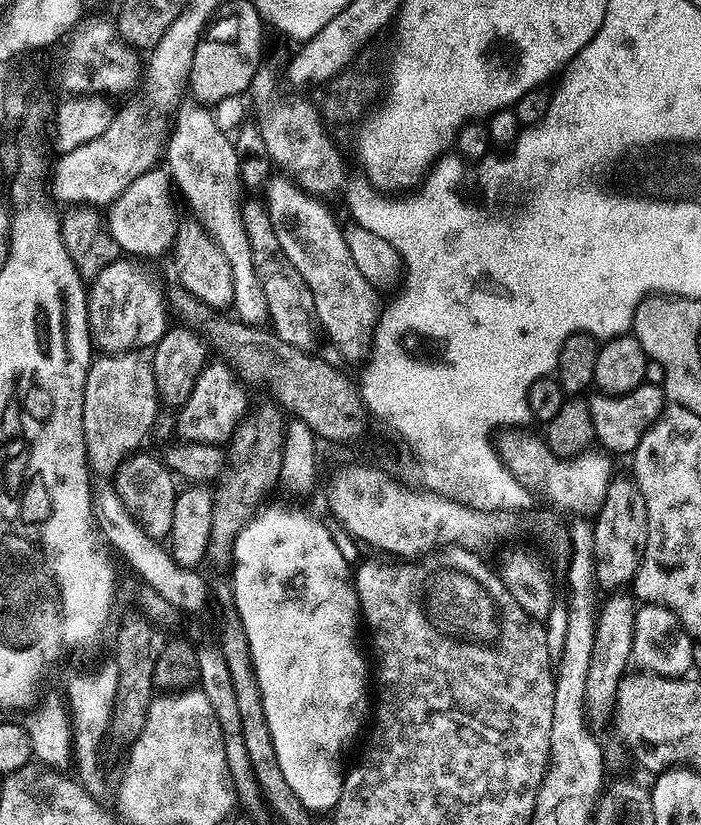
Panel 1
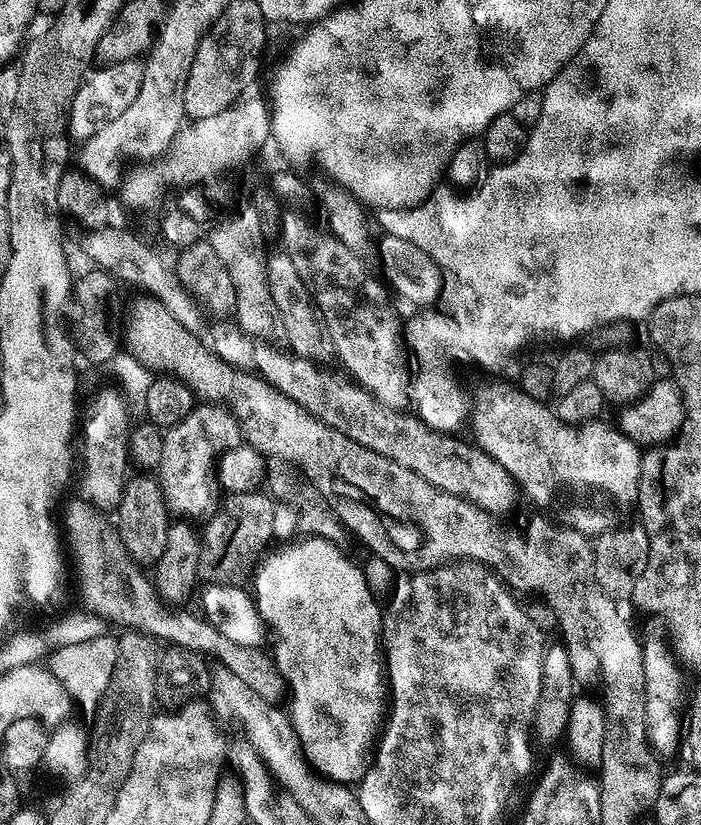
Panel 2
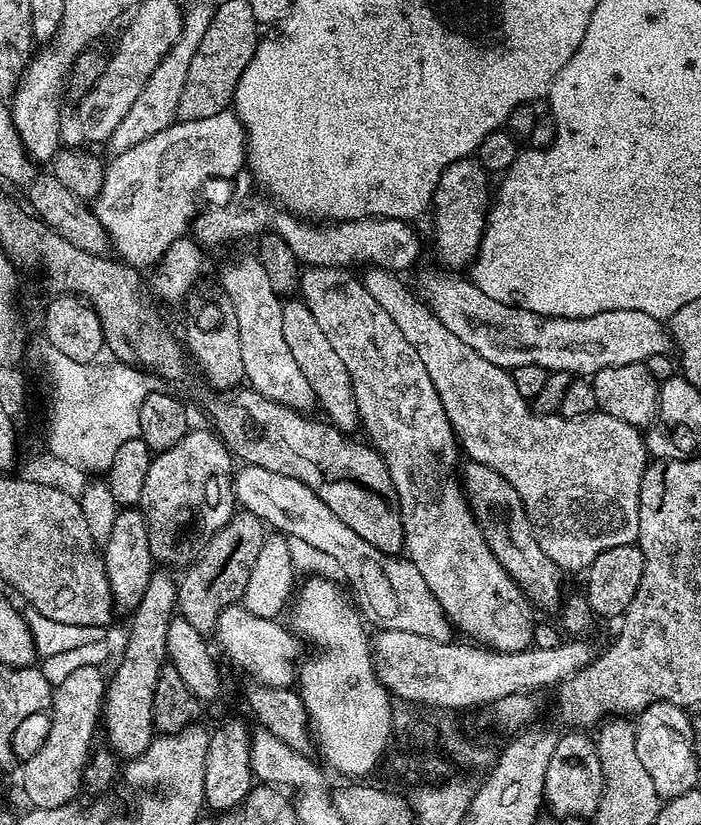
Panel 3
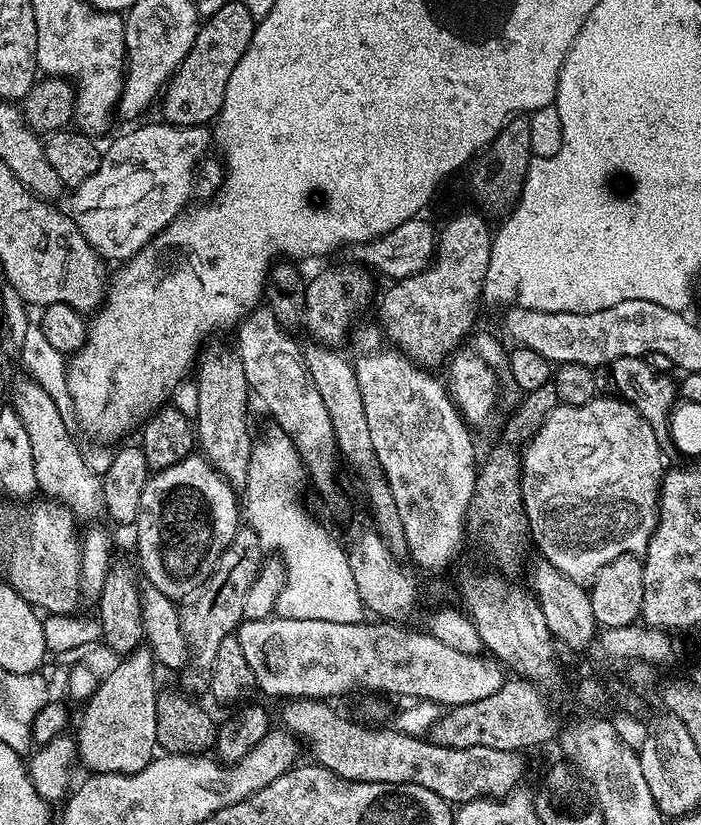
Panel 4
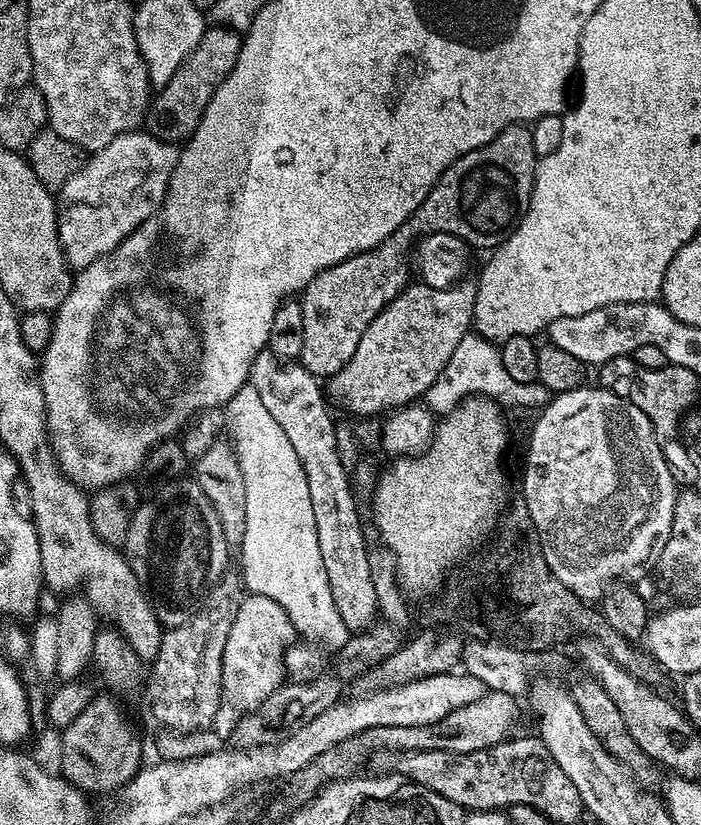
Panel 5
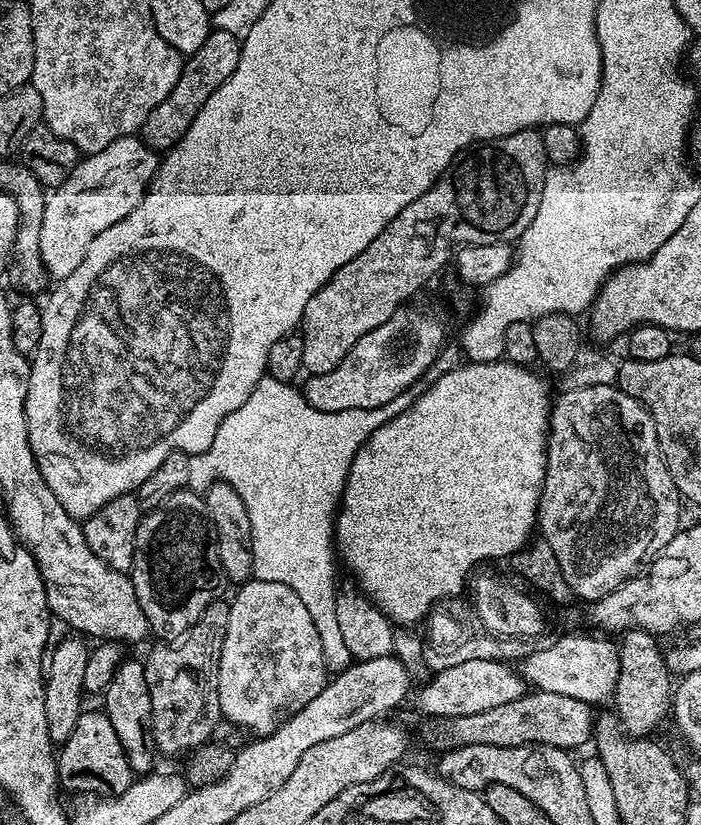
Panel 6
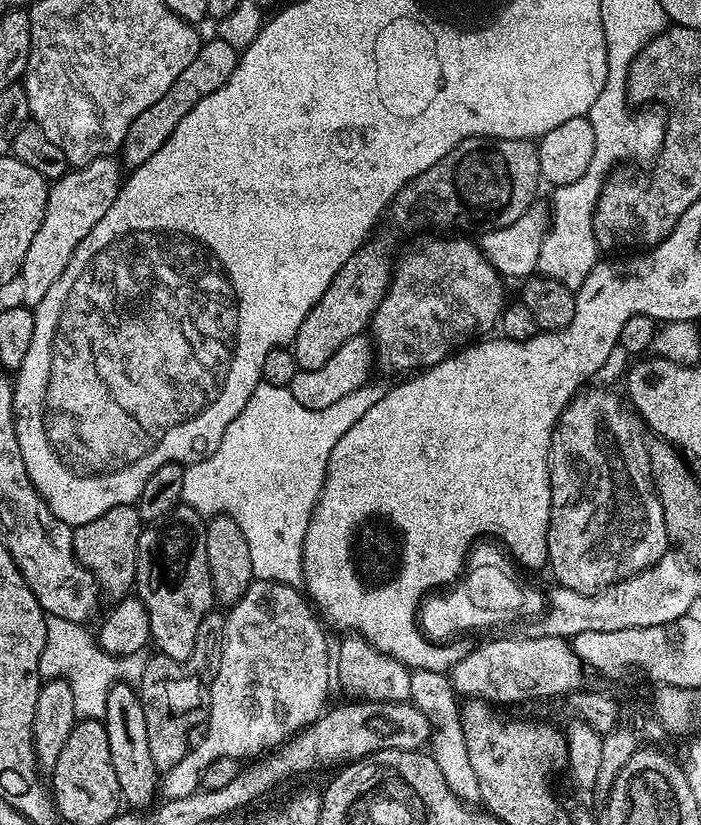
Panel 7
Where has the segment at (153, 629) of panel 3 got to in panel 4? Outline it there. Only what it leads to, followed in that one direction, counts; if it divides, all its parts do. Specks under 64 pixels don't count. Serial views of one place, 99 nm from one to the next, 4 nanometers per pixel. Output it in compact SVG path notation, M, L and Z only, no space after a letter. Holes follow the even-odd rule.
M141 646L133 648L123 657L117 668L112 668L102 676L96 690L83 705L84 713L80 716L80 725L76 728L74 739L79 763L88 767L92 774L112 774L114 776L129 776L145 768L157 755L156 742L156 672L151 648Z

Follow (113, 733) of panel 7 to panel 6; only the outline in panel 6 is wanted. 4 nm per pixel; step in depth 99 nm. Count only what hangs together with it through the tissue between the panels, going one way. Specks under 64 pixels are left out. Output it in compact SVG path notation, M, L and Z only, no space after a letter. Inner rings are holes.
M131 658L121 660L110 678L108 687L102 693L102 699L104 699L102 710L110 718L110 726L114 726L114 734L118 736L118 742L130 762L133 773L151 773L154 768L154 765L152 765L152 756L154 757L154 745L152 743L152 707L150 706L150 690L146 682L143 663L139 659L137 661L131 660Z

